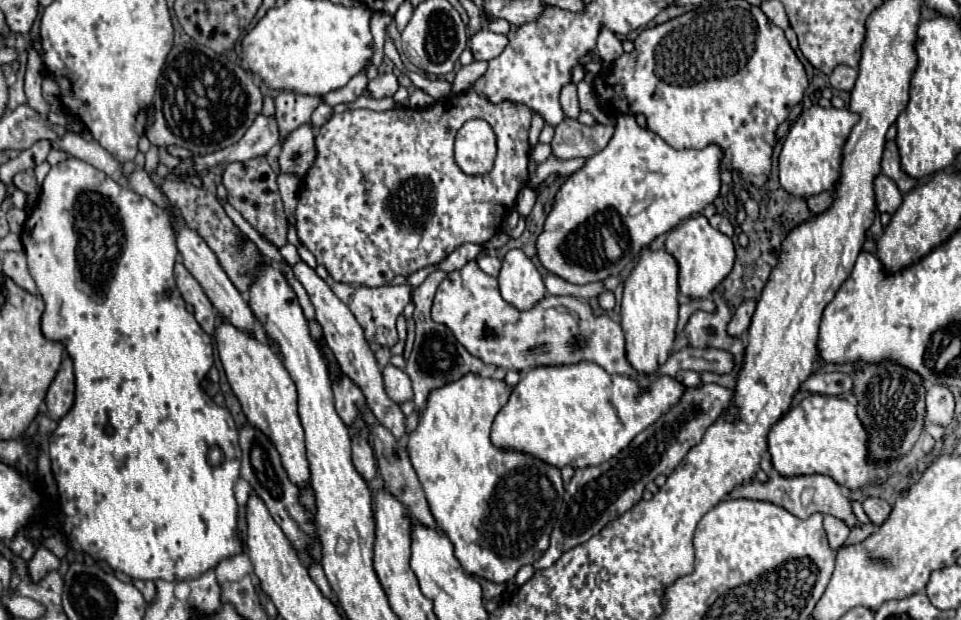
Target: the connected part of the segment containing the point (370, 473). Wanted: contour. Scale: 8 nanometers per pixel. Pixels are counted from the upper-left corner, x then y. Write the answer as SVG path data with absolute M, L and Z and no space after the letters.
M355 436L351 440L351 448L353 448L353 466L357 468L357 472L371 482L377 474L377 466L375 466L375 456L373 456L373 448L369 446L369 442L361 436Z

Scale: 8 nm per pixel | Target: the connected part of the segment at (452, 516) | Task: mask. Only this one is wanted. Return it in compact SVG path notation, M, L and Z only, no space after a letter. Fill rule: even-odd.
M467 374L439 390L433 390L417 428L409 434L407 454L417 472L425 498L437 526L449 536L455 546L455 556L471 576L487 578L491 582L509 582L525 564L533 564L549 546L549 534L557 518L557 498L563 504L561 472L533 456L521 452L499 450L491 444L489 432L493 418L507 404L511 388L503 380L481 378ZM491 518L495 518L495 544L491 538Z

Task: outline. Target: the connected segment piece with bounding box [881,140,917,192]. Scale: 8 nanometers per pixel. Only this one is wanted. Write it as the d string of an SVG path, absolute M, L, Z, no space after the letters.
M887 140L885 142L885 150L883 150L883 158L881 158L881 172L885 176L889 176L901 192L909 192L917 182L913 178L909 178L903 170L901 170L901 164L899 164L899 150L897 150L897 144L893 140Z

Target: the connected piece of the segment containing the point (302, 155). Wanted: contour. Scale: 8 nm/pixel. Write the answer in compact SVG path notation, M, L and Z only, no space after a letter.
M311 124L299 126L295 132L291 132L281 146L279 166L281 172L297 174L299 178L305 178L307 170L311 168L317 152L315 152L315 132Z

